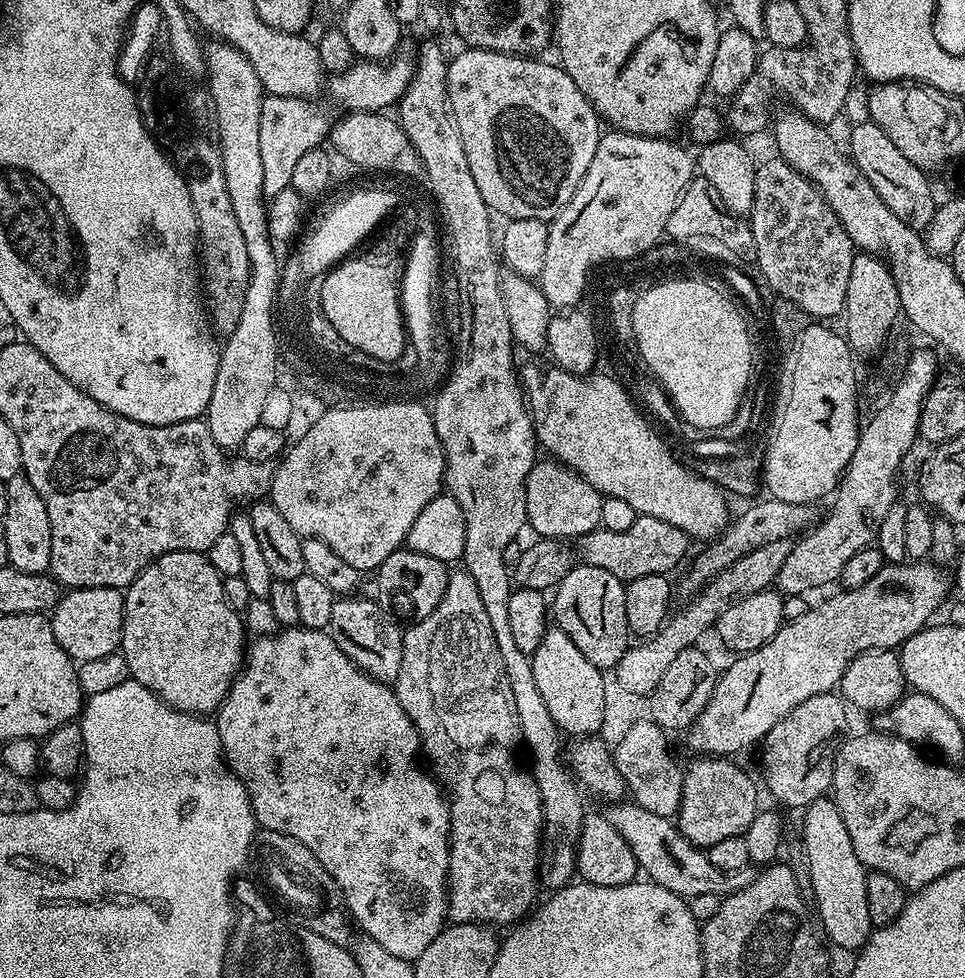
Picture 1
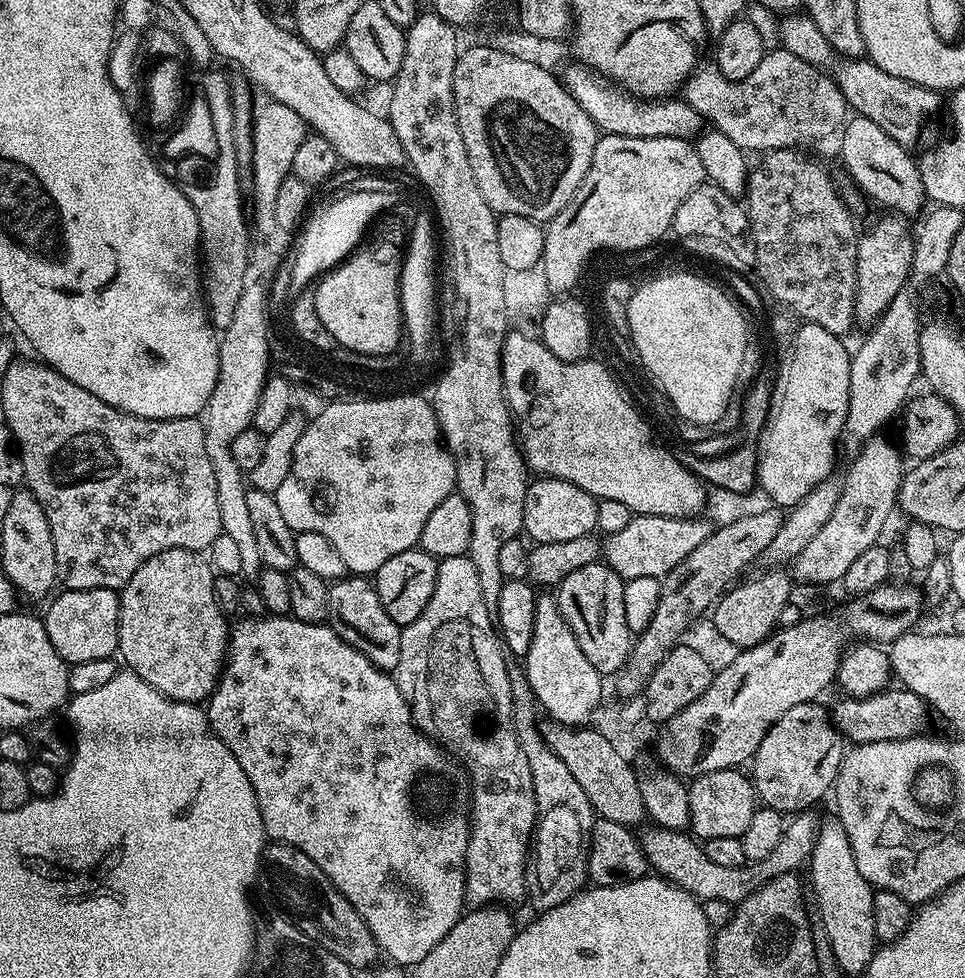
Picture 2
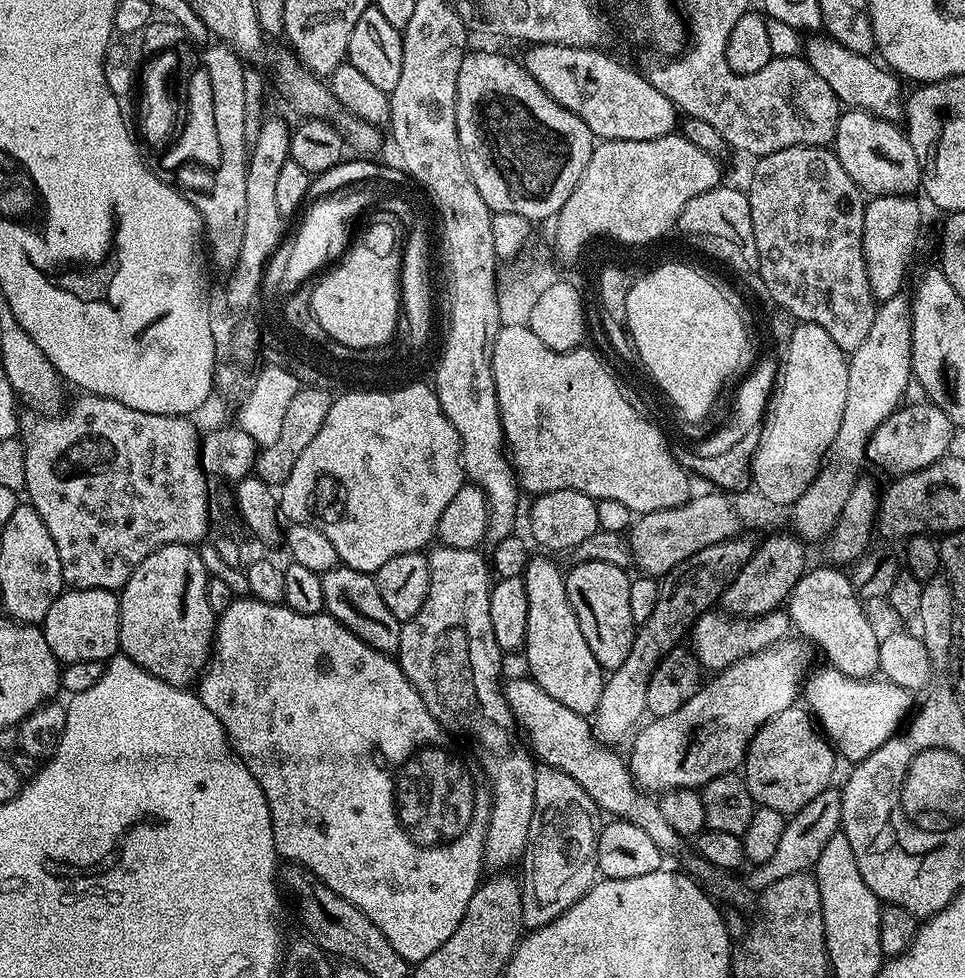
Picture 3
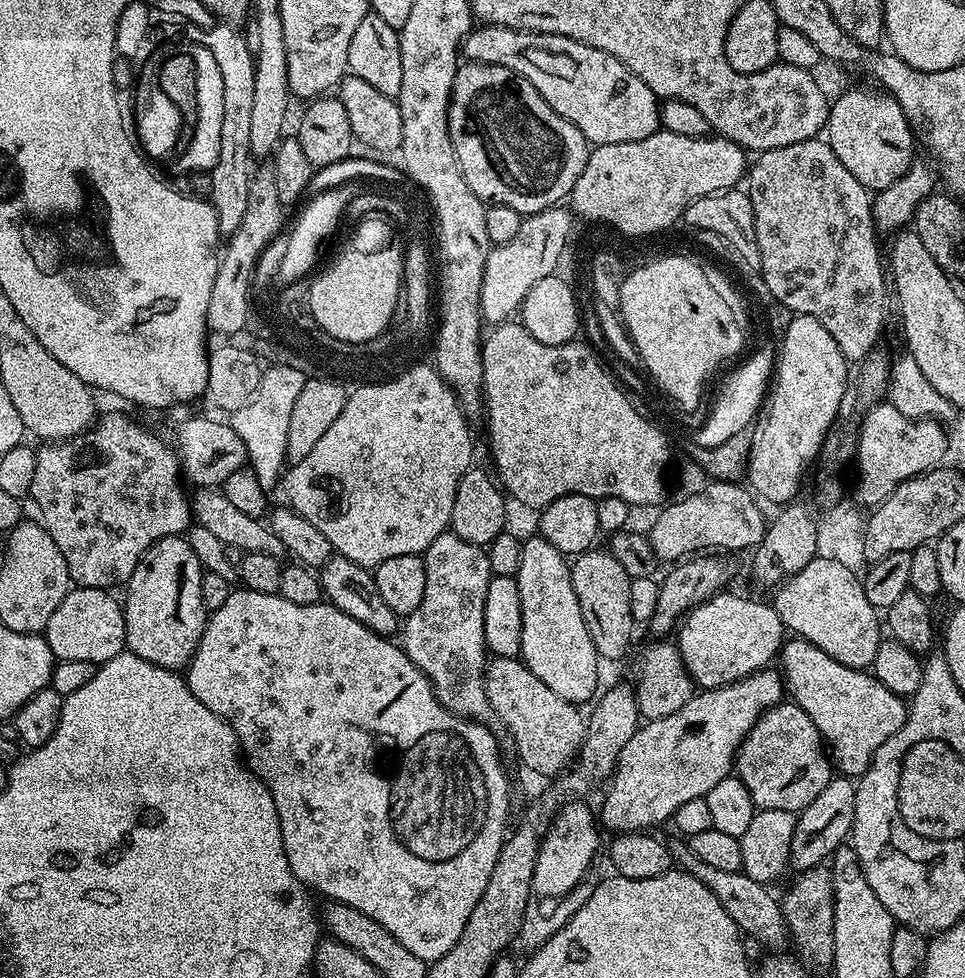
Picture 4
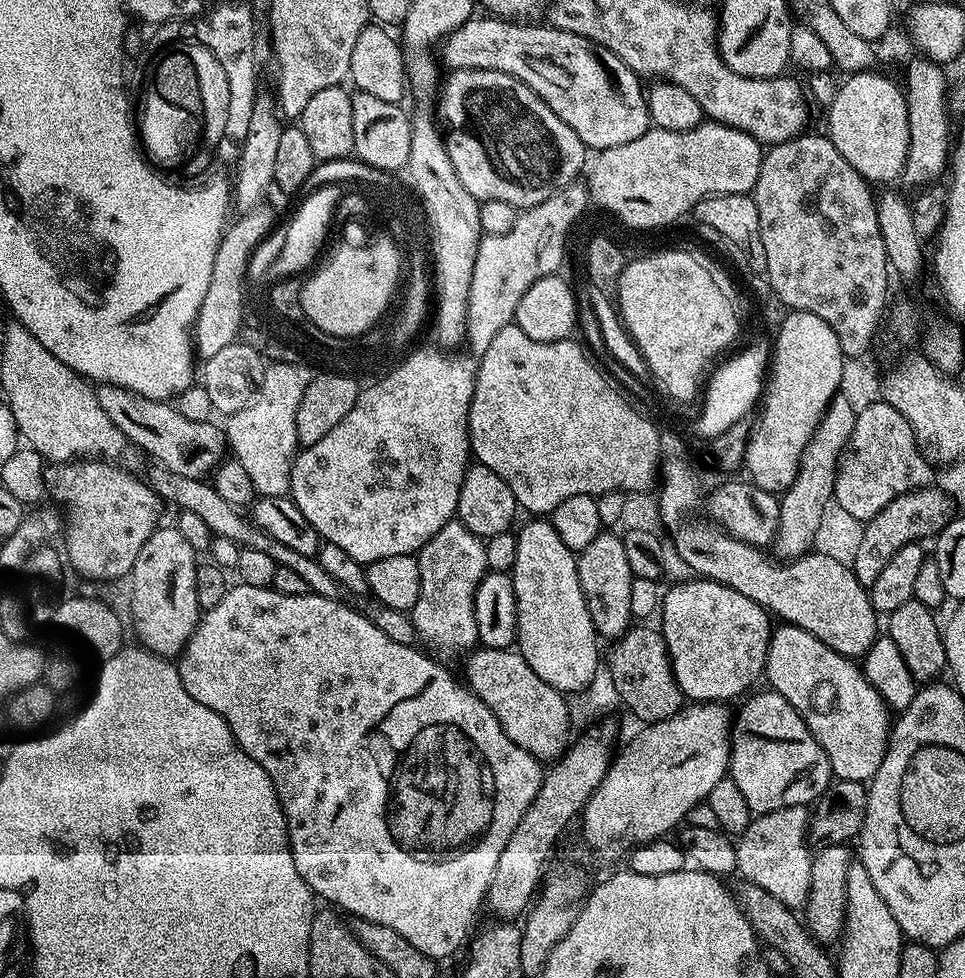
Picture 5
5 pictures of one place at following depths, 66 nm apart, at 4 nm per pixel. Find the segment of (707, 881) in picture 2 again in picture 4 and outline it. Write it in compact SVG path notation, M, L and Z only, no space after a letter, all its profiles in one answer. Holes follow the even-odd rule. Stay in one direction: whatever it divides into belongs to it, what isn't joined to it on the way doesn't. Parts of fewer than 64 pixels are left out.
M836 774L819 792L818 798L814 798L810 806L799 812L794 826L794 838L790 838L788 855L791 867L796 868L797 873L805 872L807 868L821 867L851 837L855 797L856 784L849 777Z

